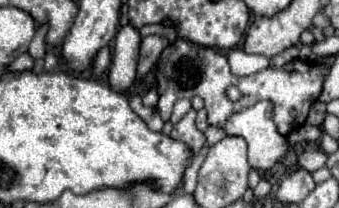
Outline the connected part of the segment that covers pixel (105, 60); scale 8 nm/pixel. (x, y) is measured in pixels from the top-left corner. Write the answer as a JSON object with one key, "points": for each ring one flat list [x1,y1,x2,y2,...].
{"points":[[102,48,102,50,98,52,94,64,92,64,94,76,102,76,102,72,108,70,108,66,110,66,110,52,108,52,108,48]]}

